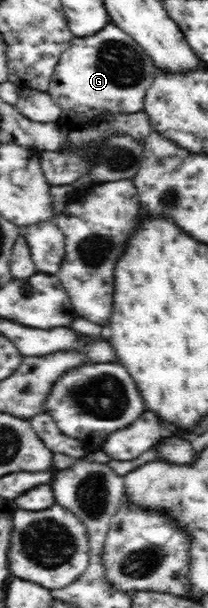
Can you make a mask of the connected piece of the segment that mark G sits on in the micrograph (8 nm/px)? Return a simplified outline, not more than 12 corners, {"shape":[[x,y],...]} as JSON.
{"shape":[[112,21],[74,36],[46,93],[65,114],[143,110],[159,70]]}

